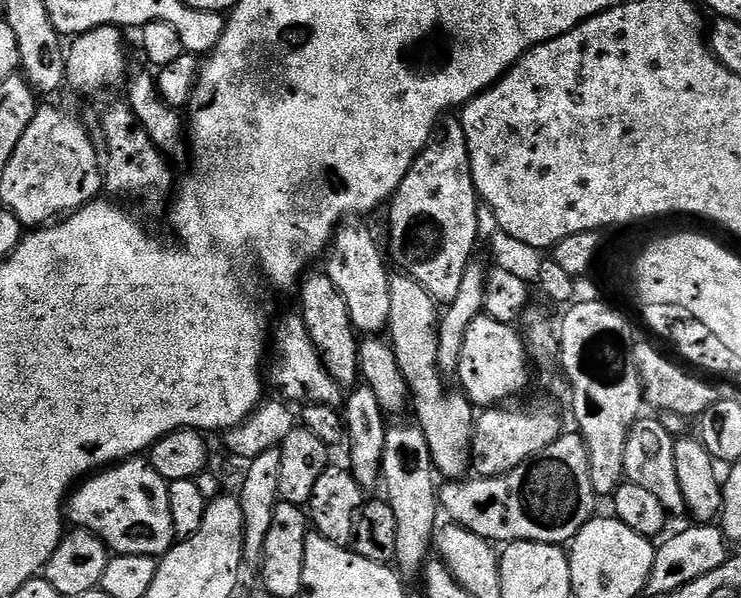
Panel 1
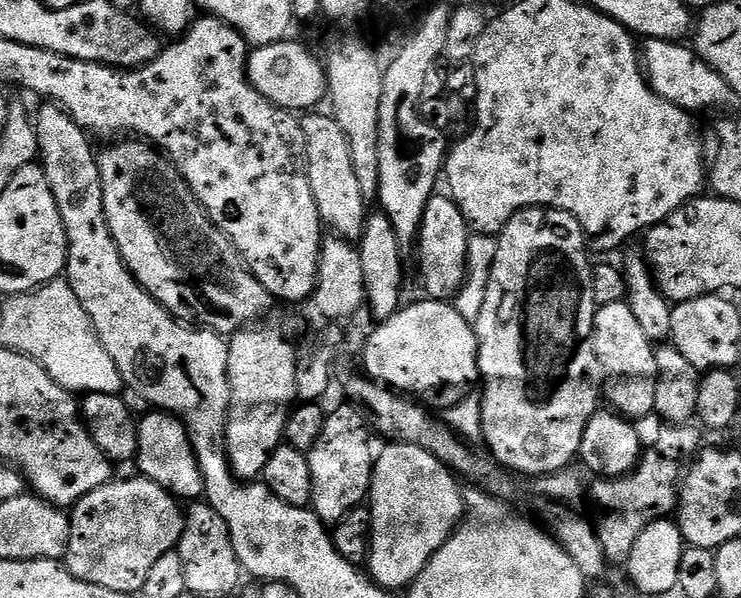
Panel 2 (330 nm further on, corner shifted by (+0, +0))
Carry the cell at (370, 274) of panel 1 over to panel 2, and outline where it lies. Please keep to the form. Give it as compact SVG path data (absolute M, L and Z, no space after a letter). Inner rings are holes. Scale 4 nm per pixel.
M308 114L300 120L300 125L306 138L306 158L308 159L308 177L310 190L314 190L314 198L318 206L318 214L325 225L332 227L331 231L344 240L359 241L364 234L364 221L368 219L369 209L364 209L366 198L358 187L358 178L354 175L354 162L350 159L350 142L346 142L346 134L342 126L330 114Z

